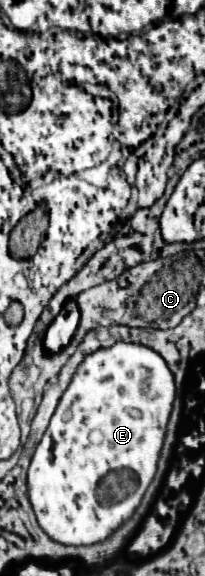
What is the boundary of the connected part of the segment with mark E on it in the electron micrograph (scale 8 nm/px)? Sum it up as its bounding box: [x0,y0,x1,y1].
[28,340,174,546]

